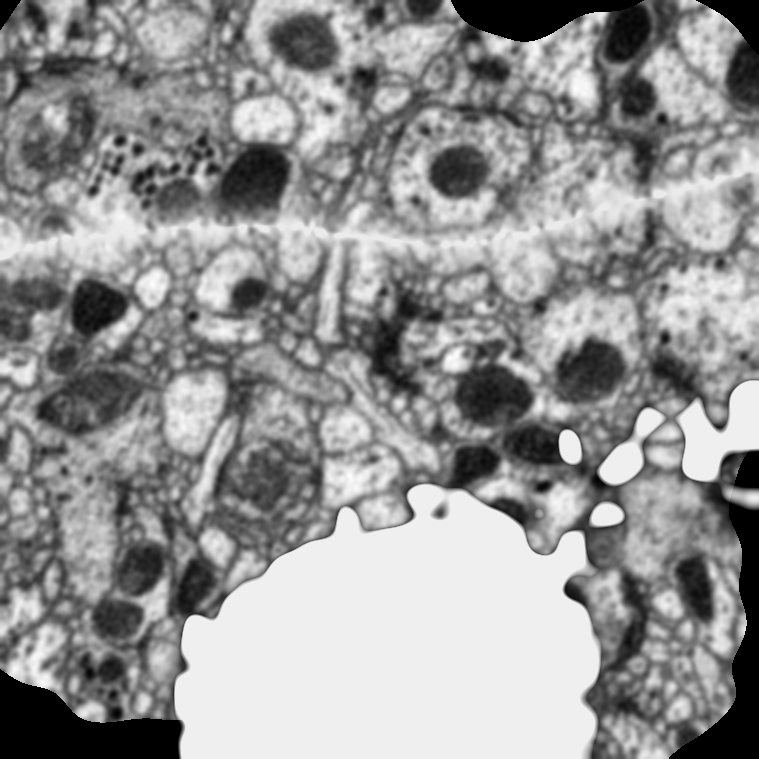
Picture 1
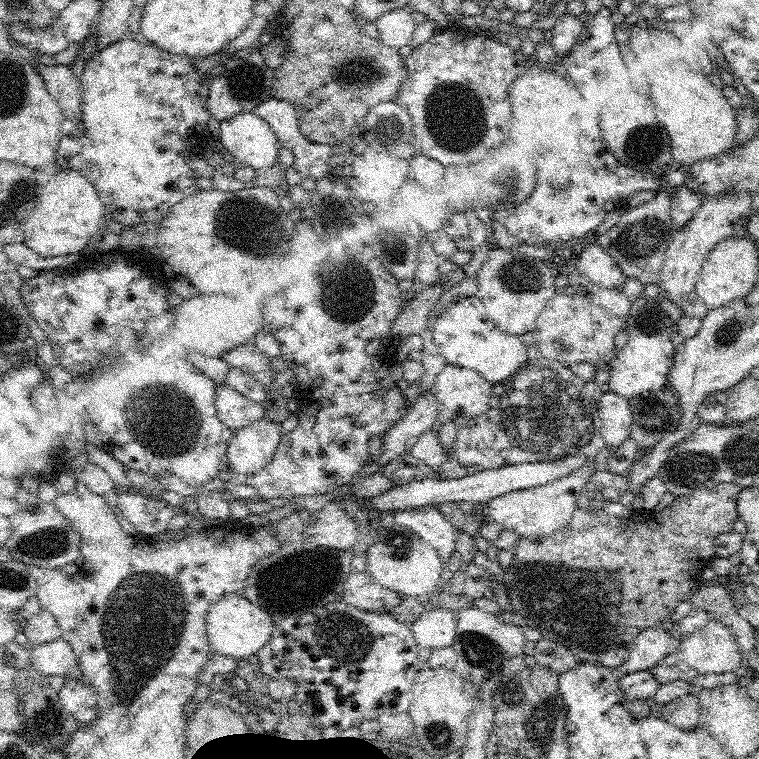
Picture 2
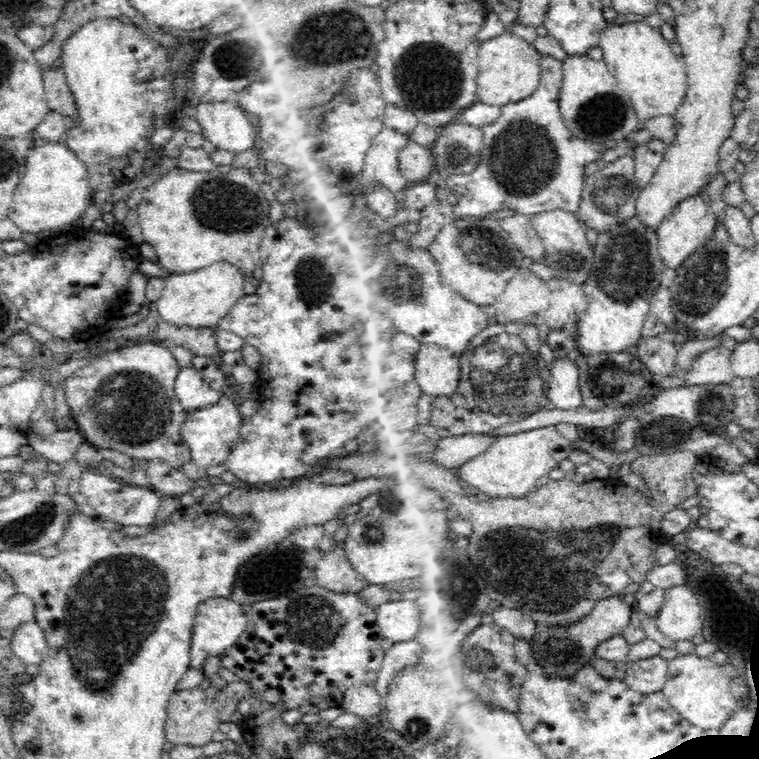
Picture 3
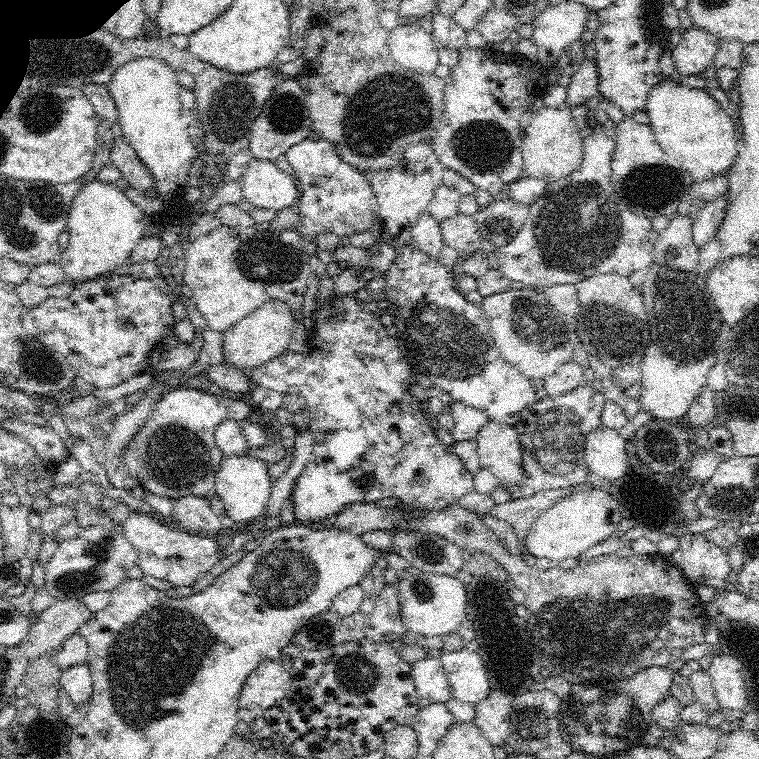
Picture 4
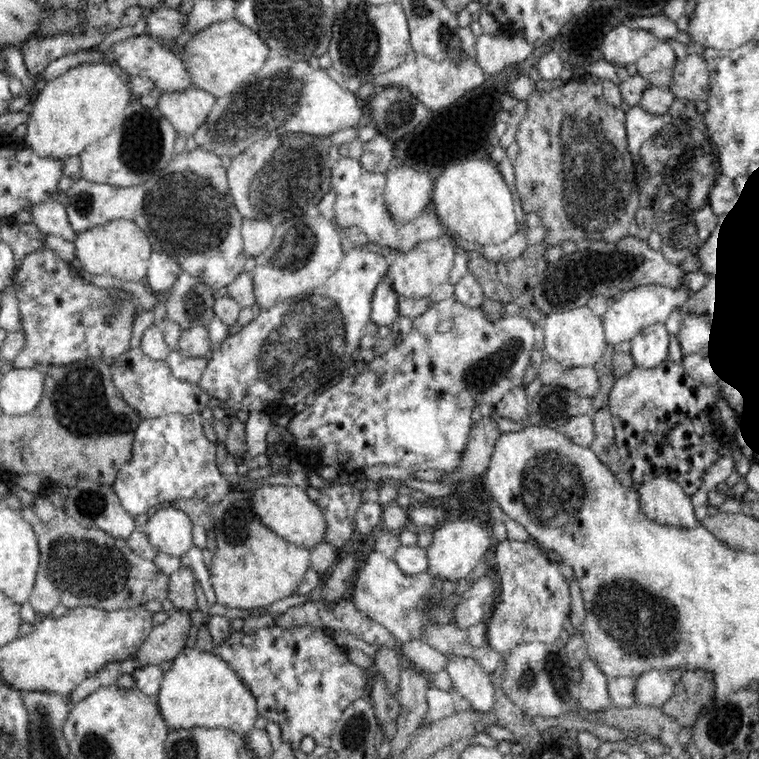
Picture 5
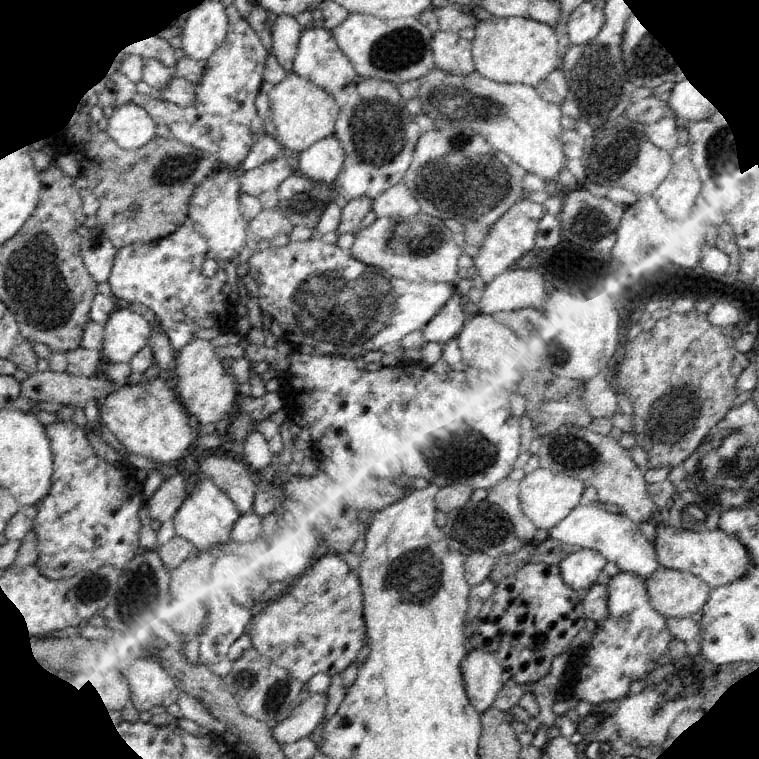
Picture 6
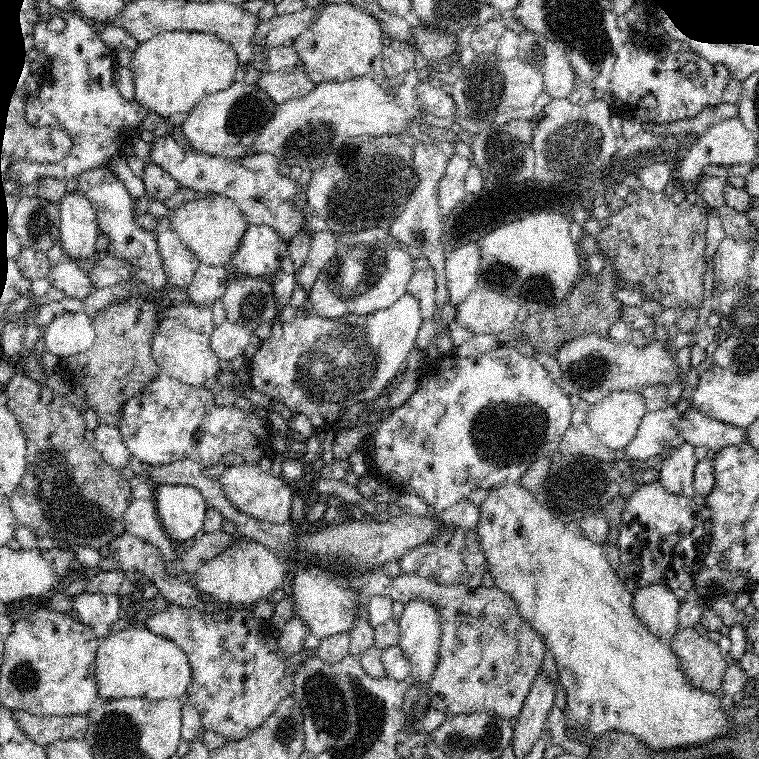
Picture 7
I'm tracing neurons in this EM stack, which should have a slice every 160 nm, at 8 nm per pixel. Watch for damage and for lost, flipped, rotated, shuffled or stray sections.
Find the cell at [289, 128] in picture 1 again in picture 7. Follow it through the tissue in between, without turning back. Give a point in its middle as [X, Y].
[657, 606]

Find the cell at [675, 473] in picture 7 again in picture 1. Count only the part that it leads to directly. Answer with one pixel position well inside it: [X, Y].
[151, 289]

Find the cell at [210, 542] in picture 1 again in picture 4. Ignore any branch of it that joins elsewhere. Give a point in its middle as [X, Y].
[605, 455]

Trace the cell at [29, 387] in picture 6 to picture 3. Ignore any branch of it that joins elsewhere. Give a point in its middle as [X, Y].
[61, 99]

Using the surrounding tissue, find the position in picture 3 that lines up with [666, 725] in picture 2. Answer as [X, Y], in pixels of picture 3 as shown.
[633, 692]

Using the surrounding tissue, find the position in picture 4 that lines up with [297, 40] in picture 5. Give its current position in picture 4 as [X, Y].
[745, 346]

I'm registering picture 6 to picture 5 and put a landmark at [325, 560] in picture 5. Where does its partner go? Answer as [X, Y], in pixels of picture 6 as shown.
[201, 459]

